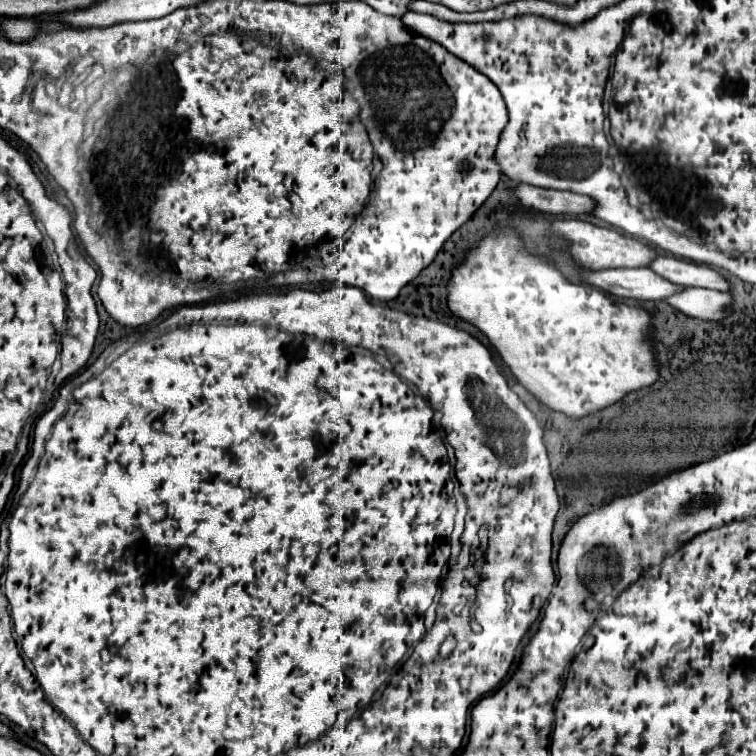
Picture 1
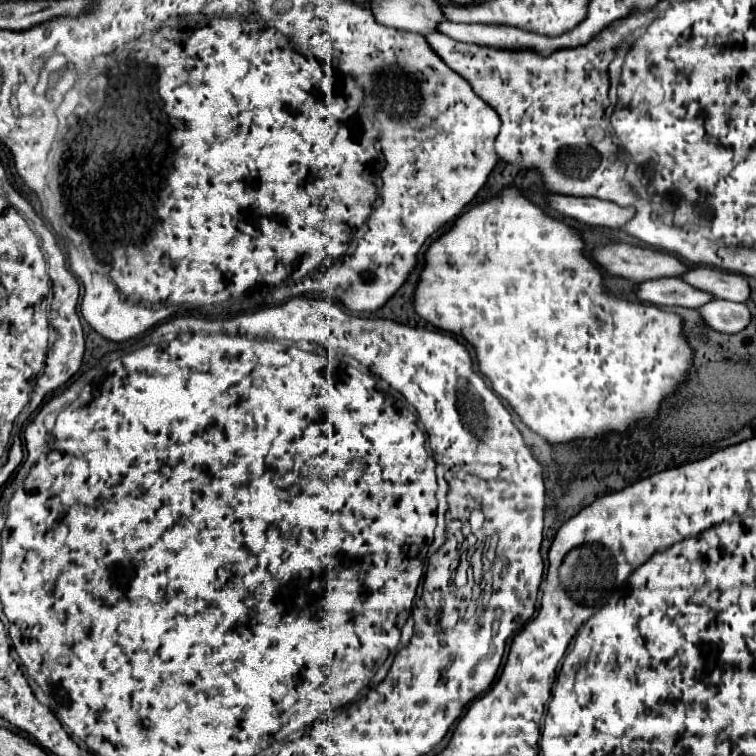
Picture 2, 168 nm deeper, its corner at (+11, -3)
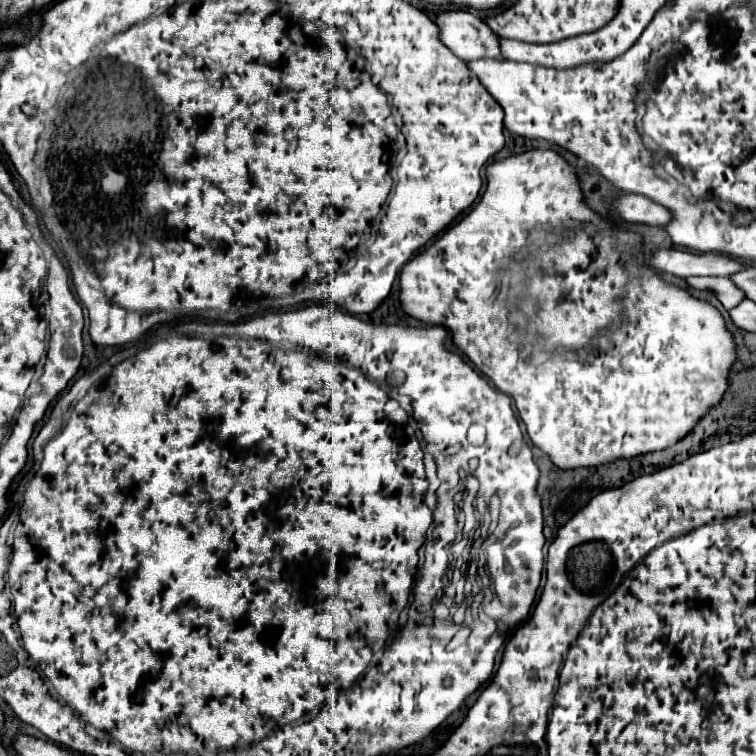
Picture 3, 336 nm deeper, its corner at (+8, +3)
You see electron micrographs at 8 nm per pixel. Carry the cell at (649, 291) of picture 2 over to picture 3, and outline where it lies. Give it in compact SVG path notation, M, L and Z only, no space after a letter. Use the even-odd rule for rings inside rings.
M685 278L685 282L691 286L691 288L697 288L697 290L709 290L717 296L717 300L727 308L731 310L733 306L739 304L739 300L745 298L745 294L735 288L735 284L729 280L729 278Z

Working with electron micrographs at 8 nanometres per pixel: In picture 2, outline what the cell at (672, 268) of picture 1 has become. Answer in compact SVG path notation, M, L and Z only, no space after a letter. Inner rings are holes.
M698 266L686 272L682 280L700 290L714 294L716 298L724 298L732 302L746 302L750 298L750 284L740 274L730 274L730 272L722 272L716 268Z

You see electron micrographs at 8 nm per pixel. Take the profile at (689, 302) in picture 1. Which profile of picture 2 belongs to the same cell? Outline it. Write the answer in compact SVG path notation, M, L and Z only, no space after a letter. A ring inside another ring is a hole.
M714 300L698 310L708 326L724 334L738 334L750 324L750 310L746 304L730 300Z

